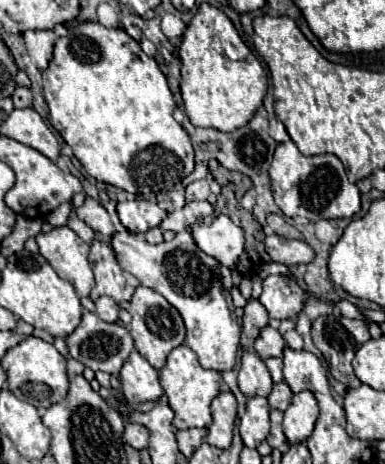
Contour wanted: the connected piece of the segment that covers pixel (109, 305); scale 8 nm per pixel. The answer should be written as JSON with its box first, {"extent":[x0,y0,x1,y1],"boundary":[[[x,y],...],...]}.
{"extent":[95,296,119,322],"boundary":[[[101,296],[101,298],[97,298],[95,300],[95,306],[97,306],[97,316],[103,320],[103,322],[117,322],[117,318],[119,318],[119,304],[113,300],[113,298],[109,298],[109,296]]]}

